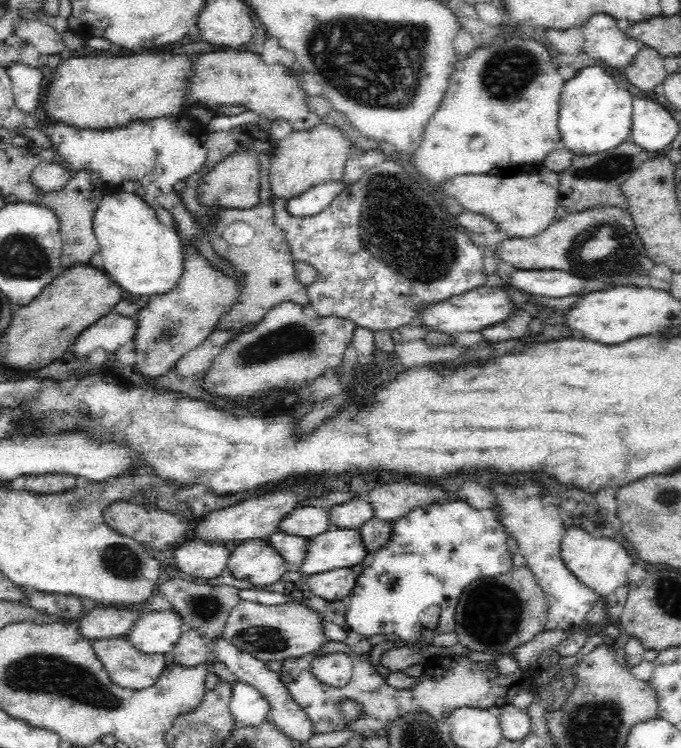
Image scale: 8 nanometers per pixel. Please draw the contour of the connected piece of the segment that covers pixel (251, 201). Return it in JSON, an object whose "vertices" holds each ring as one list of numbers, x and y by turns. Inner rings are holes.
{"vertices":[[255,150,236,152,218,162,210,172,202,175,196,192,200,203,206,206,247,209,259,203,260,154]]}

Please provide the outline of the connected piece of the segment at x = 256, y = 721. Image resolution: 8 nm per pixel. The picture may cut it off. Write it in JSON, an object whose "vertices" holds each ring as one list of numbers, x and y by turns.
{"vertices":[[236,680,231,685,229,709,241,726,259,726,270,711,268,700,253,686]]}

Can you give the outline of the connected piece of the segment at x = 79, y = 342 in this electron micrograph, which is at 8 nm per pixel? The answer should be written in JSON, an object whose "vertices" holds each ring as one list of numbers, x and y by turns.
{"vertices":[[112,310,106,316,98,318,87,327,71,347,74,356,88,356,91,352,102,349,114,353,121,346,135,338,135,316,126,317]]}

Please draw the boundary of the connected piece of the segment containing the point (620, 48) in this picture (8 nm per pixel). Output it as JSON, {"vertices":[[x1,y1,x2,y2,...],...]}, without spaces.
{"vertices":[[594,14,582,27,585,58,596,58,619,72,632,64,642,44,616,27,616,19,609,14]]}

